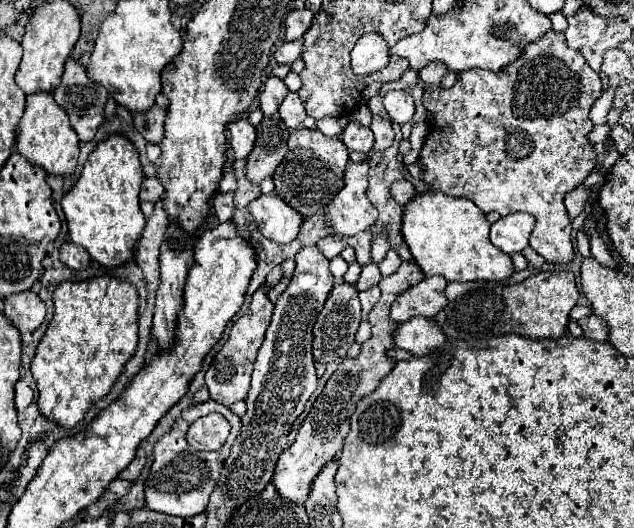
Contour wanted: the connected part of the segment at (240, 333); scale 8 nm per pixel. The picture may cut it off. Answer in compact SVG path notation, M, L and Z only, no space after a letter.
M261 285L253 293L251 305L235 321L225 345L215 355L211 367L205 373L205 385L207 385L209 393L211 393L211 399L215 399L221 405L231 407L233 403L247 399L247 391L249 391L249 385L251 385L253 363L255 363L257 351L259 351L259 347L261 347L263 339L265 339L265 331L267 331L267 327L271 323L271 315L273 315L273 301L269 299L269 291L271 291L271 285Z

